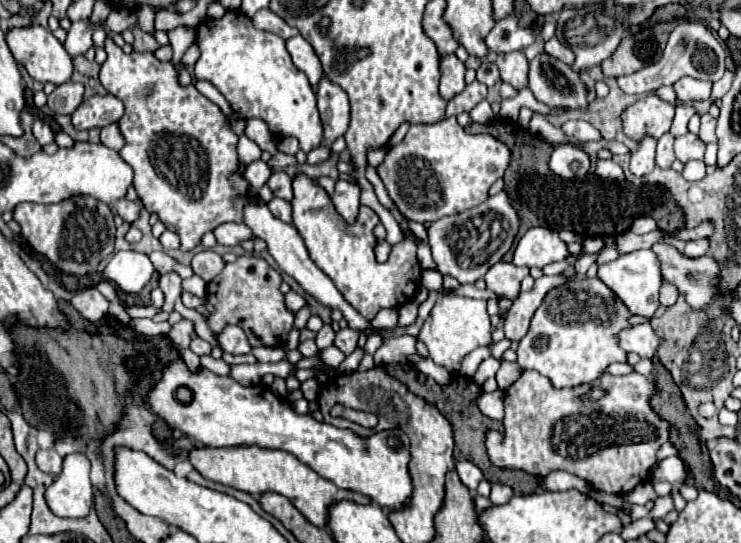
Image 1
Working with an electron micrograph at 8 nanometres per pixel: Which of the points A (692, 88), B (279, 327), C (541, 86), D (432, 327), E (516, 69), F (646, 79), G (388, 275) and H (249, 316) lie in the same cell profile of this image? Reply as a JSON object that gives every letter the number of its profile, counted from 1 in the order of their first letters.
{"A":1,"B":2,"C":3,"D":4,"E":5,"F":6,"G":7,"H":2}

